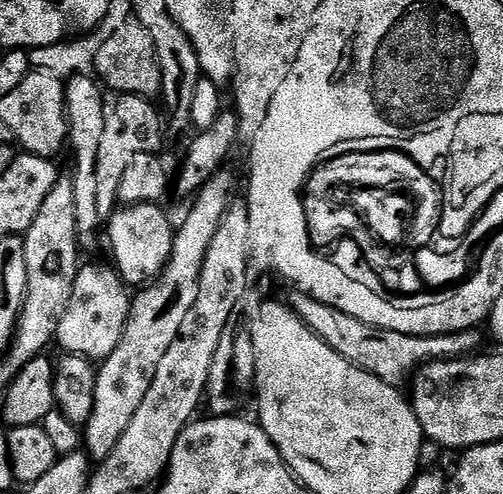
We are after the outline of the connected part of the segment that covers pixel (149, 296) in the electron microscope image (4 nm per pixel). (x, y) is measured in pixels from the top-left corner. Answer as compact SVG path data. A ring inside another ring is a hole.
M228 172L215 173L210 183L203 185L195 194L192 210L176 229L174 247L166 267L155 281L137 292L140 293L137 297L135 294L131 298L122 339L99 366L94 387L94 411L90 411L90 419L82 426L82 445L93 462L101 463L114 451L135 411L141 406L146 391L149 391L158 363L178 336L186 313L194 306L203 260L206 259L206 251L210 251L210 239L214 239L234 200L232 192L236 189L236 177Z

